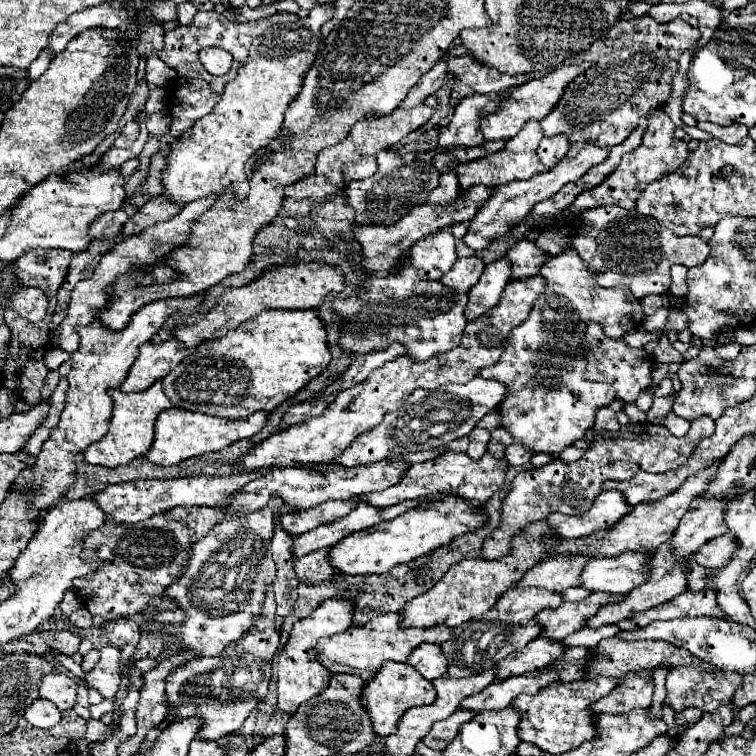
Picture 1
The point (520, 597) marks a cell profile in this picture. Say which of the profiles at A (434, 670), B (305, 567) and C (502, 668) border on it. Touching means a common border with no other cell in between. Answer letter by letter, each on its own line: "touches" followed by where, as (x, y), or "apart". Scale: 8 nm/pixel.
A: touches (446, 658)
B: apart
C: touches (518, 650)

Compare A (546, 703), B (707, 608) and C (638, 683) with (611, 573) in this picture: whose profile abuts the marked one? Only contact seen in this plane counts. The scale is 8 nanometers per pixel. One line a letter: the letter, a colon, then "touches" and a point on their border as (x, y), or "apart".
A: apart
B: apart
C: apart

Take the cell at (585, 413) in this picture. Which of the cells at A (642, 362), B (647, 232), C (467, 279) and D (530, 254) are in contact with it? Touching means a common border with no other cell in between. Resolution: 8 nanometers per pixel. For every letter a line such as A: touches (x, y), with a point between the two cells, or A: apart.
A: touches (586, 358)
B: touches (596, 280)
C: apart
D: touches (541, 267)

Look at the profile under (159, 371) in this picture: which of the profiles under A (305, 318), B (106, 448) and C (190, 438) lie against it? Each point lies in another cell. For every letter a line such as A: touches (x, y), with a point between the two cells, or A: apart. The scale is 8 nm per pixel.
A: touches (179, 363)
B: touches (138, 391)
C: apart

